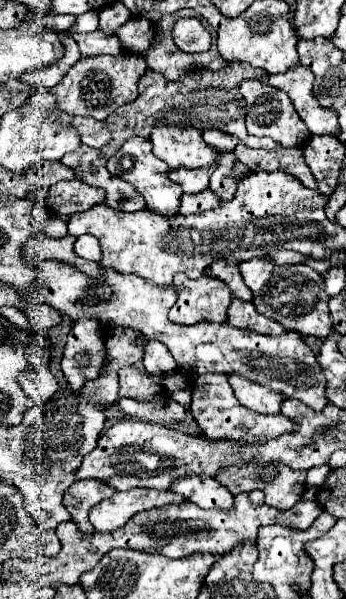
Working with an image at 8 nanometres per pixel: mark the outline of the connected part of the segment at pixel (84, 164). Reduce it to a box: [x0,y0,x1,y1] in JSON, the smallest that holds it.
[61,62,281,172]

